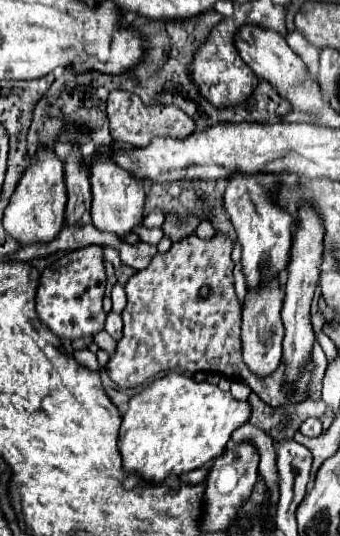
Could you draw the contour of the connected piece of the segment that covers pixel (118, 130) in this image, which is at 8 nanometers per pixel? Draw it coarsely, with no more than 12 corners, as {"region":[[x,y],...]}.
{"region":[[126,90],[108,96],[116,144],[184,138],[194,120],[176,106],[144,106]]}

